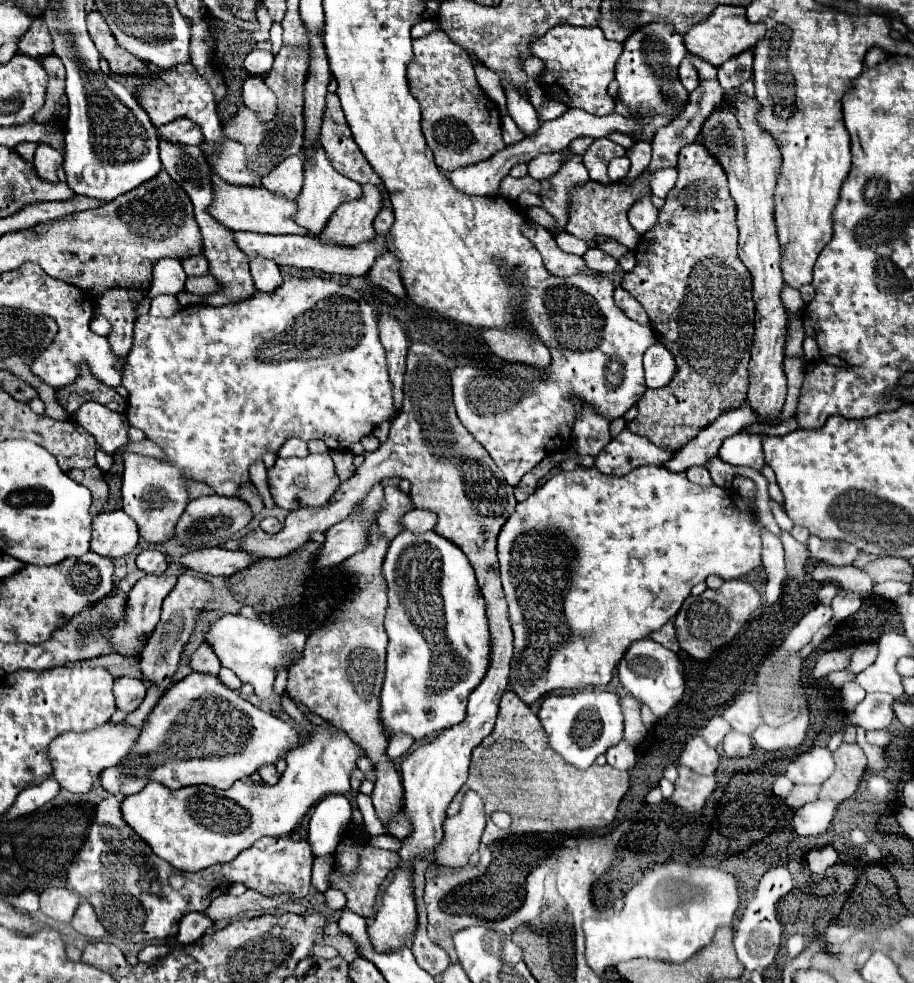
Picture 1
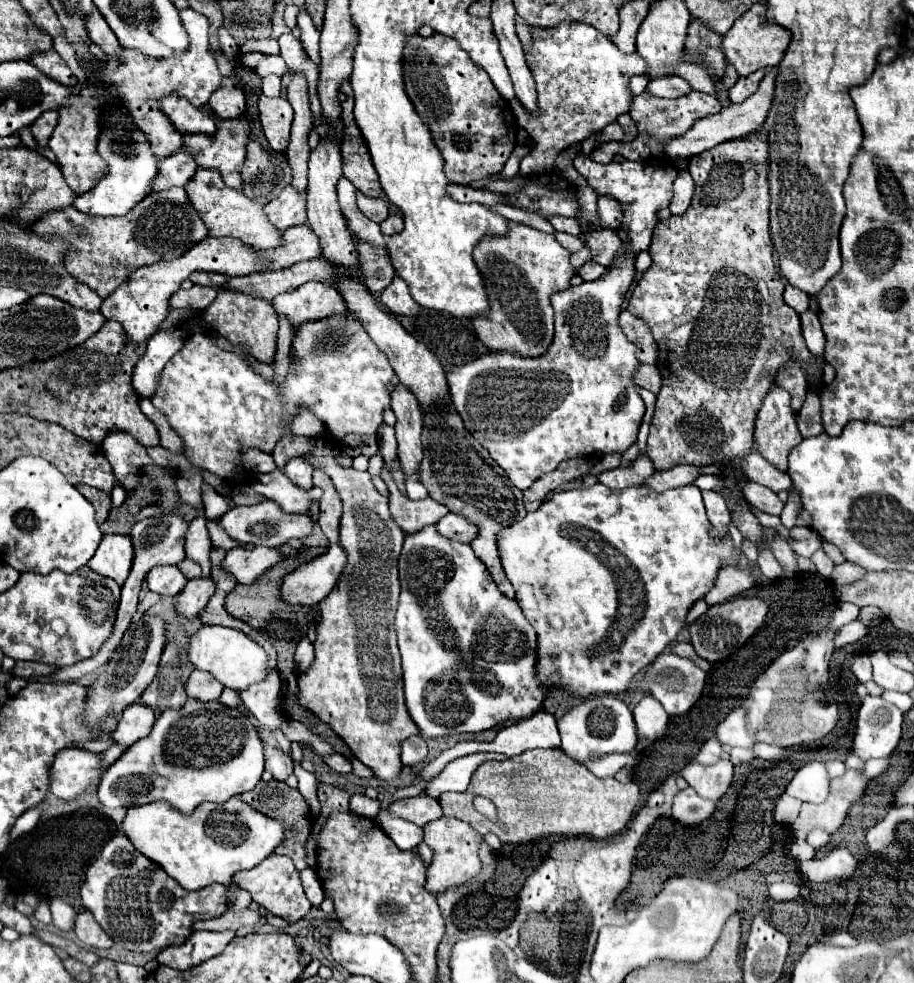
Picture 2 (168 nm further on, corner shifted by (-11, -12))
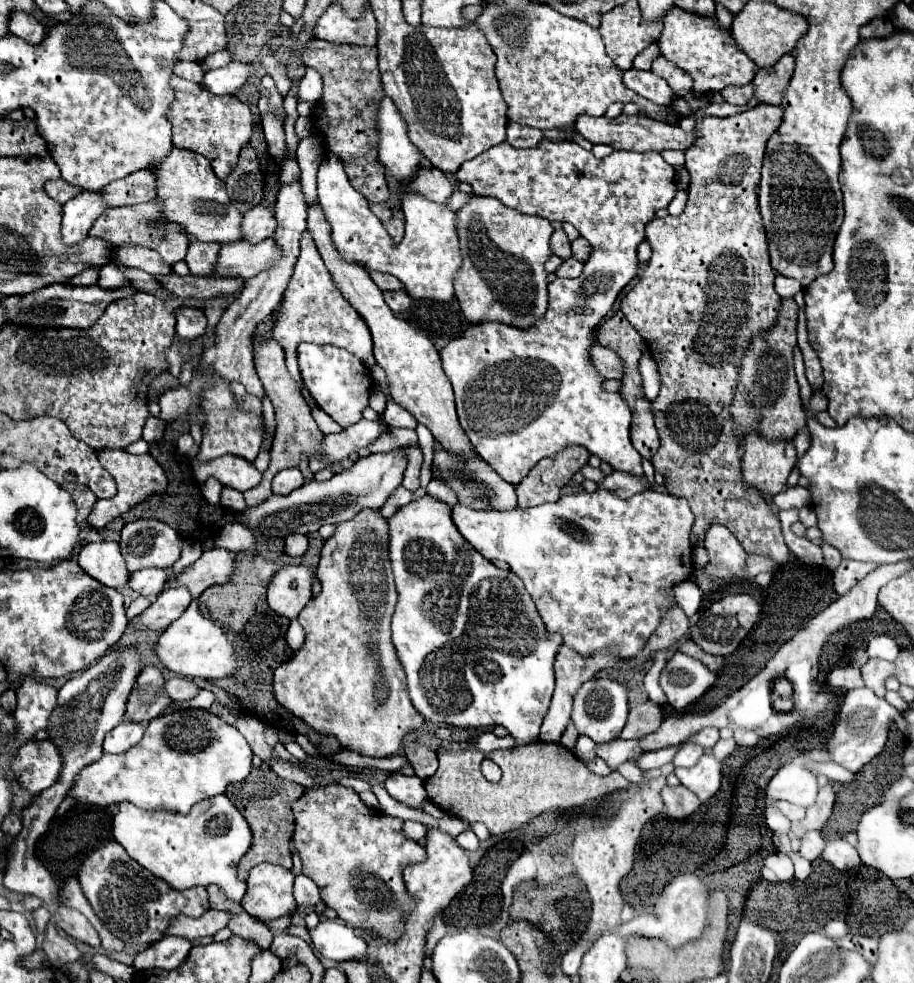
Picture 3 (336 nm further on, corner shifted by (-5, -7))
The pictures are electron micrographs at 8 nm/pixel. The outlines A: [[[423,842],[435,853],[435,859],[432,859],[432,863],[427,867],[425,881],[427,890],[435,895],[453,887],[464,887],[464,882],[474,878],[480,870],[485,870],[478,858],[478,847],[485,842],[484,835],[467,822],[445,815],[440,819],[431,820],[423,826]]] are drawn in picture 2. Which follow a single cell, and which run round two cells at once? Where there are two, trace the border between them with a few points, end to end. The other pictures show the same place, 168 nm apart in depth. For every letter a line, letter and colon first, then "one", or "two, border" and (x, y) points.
A: one

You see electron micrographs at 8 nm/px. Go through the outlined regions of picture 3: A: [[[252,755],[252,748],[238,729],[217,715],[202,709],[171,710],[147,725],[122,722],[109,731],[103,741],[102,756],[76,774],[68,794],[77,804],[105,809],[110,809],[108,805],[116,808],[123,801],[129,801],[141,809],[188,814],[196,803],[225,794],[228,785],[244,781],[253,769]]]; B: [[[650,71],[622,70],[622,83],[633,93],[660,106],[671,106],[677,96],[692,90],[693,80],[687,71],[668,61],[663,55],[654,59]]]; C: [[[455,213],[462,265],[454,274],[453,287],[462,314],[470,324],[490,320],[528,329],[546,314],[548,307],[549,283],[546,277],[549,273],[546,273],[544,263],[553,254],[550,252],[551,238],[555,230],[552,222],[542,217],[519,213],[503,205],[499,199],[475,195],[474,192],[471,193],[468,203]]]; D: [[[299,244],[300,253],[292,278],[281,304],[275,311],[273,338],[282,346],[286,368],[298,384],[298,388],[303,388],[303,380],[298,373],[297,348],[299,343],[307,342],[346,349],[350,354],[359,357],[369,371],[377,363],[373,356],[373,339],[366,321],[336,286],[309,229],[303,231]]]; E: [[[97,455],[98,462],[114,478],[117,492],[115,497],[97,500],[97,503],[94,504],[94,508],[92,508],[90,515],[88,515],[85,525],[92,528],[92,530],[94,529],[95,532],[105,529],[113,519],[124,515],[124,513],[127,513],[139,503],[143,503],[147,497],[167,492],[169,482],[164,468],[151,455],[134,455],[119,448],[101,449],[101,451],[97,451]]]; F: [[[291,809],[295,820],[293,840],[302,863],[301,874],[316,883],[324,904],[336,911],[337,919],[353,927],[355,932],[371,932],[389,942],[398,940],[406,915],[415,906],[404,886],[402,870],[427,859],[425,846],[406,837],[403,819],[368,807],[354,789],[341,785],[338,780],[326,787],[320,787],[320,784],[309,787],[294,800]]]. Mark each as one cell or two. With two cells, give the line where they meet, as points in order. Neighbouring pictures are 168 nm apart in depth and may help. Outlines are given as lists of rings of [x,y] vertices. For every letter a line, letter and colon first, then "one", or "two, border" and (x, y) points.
A: two, border (145, 725), (141, 739), (129, 749), (120, 753), (103, 754)
B: two, border (651, 69), (667, 83), (676, 96)
C: one
D: one
E: one
F: one

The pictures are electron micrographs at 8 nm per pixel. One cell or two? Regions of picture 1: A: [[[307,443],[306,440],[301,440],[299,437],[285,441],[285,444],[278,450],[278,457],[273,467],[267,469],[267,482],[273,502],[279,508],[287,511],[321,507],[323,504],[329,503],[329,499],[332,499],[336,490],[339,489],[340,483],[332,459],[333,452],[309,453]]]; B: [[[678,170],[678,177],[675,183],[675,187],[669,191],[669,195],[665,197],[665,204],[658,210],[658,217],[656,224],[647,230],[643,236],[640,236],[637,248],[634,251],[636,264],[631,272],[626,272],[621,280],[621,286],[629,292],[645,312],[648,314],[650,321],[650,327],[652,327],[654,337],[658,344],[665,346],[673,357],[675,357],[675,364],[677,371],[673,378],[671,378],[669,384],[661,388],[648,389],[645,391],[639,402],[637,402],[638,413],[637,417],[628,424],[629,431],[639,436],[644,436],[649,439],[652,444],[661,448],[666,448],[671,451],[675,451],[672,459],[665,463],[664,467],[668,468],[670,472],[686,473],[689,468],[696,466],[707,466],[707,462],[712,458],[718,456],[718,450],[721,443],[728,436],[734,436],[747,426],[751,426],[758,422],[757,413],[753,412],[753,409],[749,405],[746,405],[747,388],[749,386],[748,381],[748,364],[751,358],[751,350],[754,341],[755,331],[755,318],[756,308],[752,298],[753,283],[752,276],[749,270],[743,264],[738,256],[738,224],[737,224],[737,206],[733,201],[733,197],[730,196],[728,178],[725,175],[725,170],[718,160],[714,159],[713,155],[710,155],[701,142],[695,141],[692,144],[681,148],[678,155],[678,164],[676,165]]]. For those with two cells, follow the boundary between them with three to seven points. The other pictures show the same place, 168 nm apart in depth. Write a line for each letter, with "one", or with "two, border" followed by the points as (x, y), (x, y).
A: two, border (309, 453), (303, 457), (278, 457)
B: two, border (744, 404), (723, 412), (675, 451)

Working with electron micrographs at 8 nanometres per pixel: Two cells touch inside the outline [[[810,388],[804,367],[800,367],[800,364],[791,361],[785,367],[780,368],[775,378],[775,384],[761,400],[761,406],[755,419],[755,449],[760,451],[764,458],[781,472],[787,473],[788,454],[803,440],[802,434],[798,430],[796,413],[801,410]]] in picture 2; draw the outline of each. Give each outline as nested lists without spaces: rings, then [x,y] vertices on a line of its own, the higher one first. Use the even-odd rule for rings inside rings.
[[[791,361],[785,367],[780,368],[775,383],[779,383],[782,388],[789,392],[792,410],[794,413],[798,413],[802,408],[804,399],[806,399],[807,391],[811,388],[807,383],[804,367]]]
[[[775,383],[765,393],[757,412],[754,434],[755,449],[760,451],[773,467],[778,468],[781,472],[787,473],[788,454],[802,440],[802,434],[798,430],[796,413],[793,412],[791,407],[790,394],[779,383]]]

